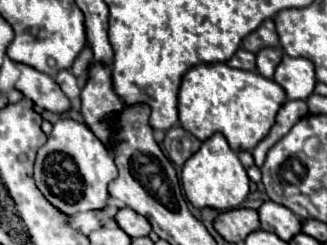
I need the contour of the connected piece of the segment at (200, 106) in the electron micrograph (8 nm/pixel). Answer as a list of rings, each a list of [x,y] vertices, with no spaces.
[[[224,62],[198,64],[182,78],[178,94],[178,120],[180,126],[198,140],[206,140],[214,132],[220,132],[226,136],[232,150],[254,150],[254,146],[268,134],[284,100],[286,94],[282,86],[262,78],[258,72],[230,68]]]

